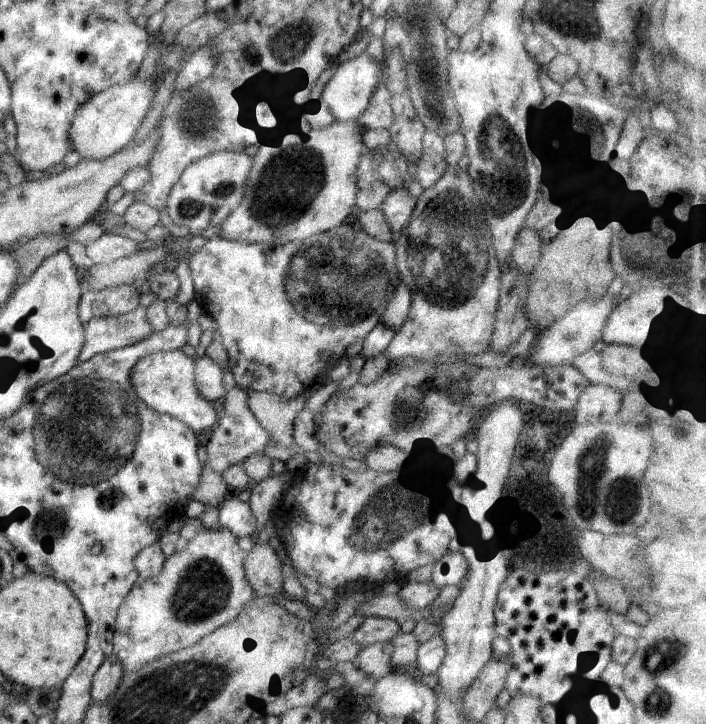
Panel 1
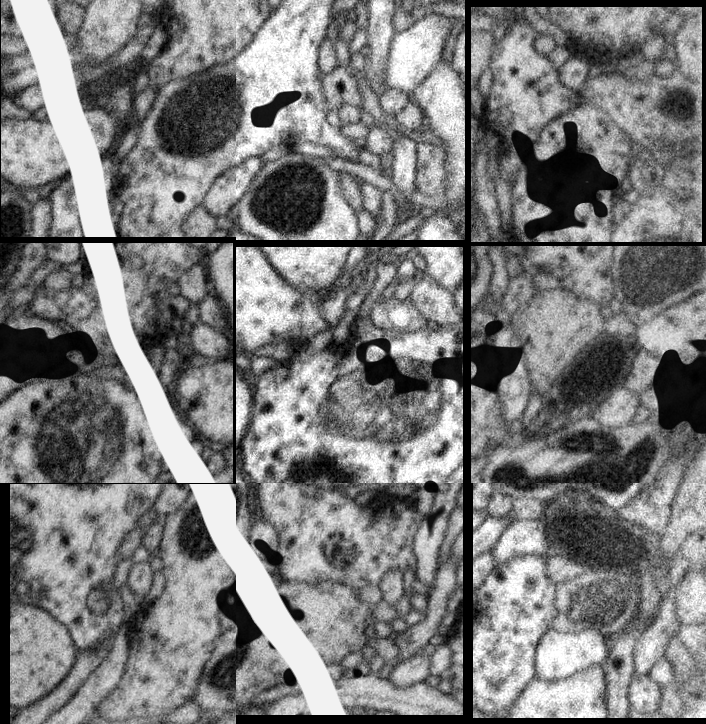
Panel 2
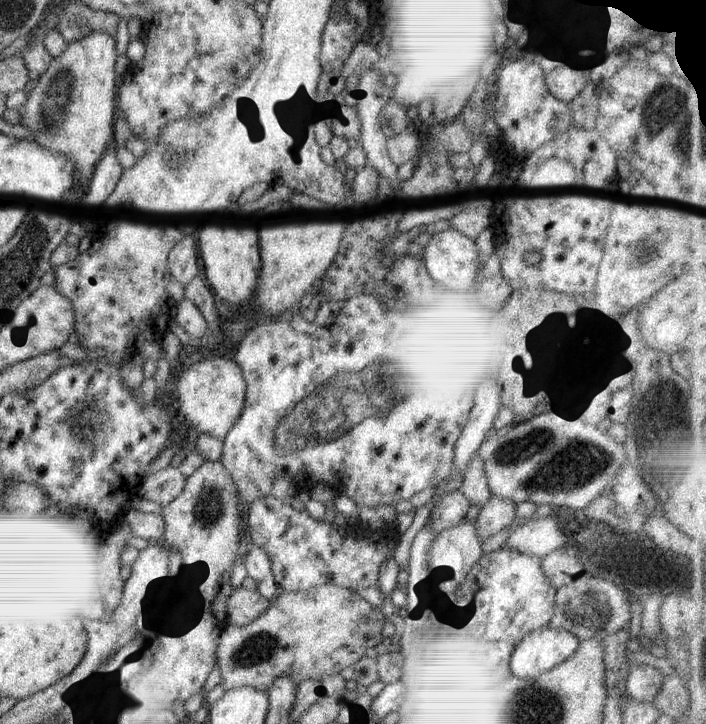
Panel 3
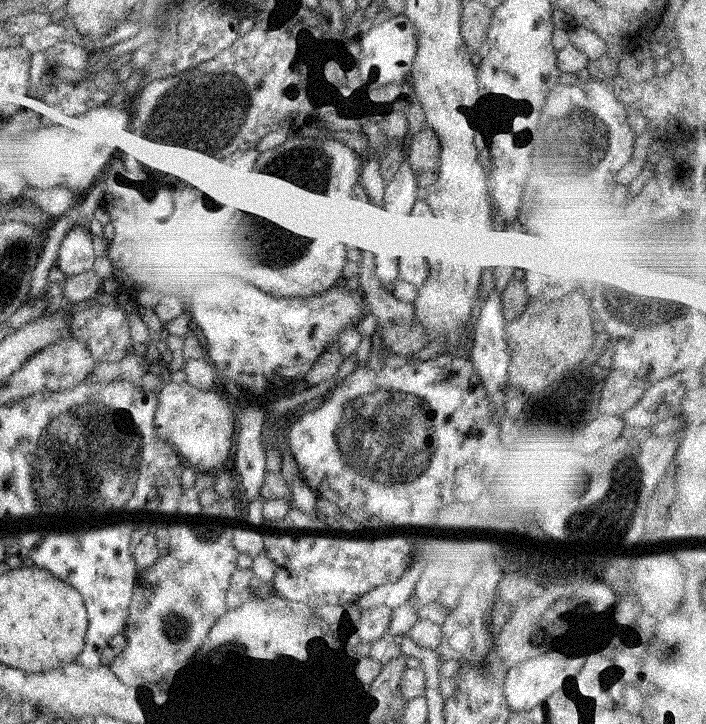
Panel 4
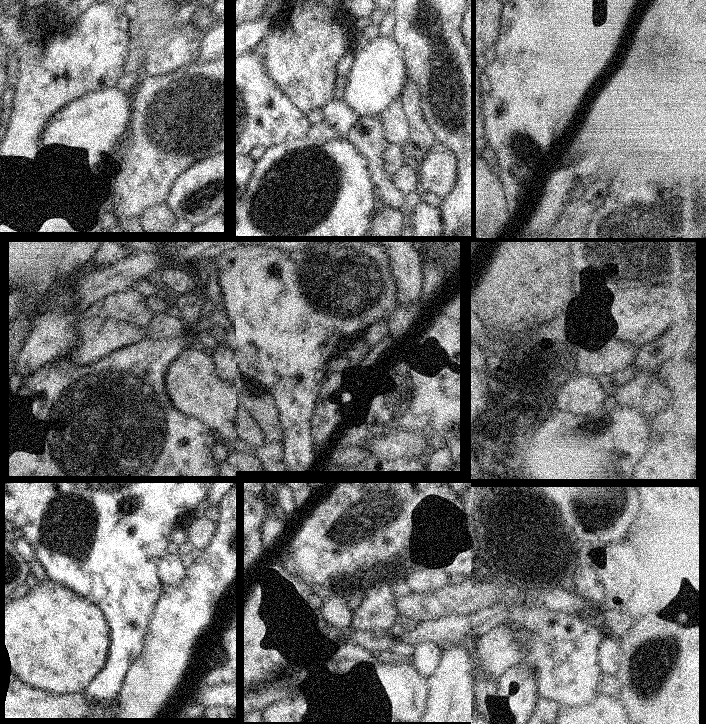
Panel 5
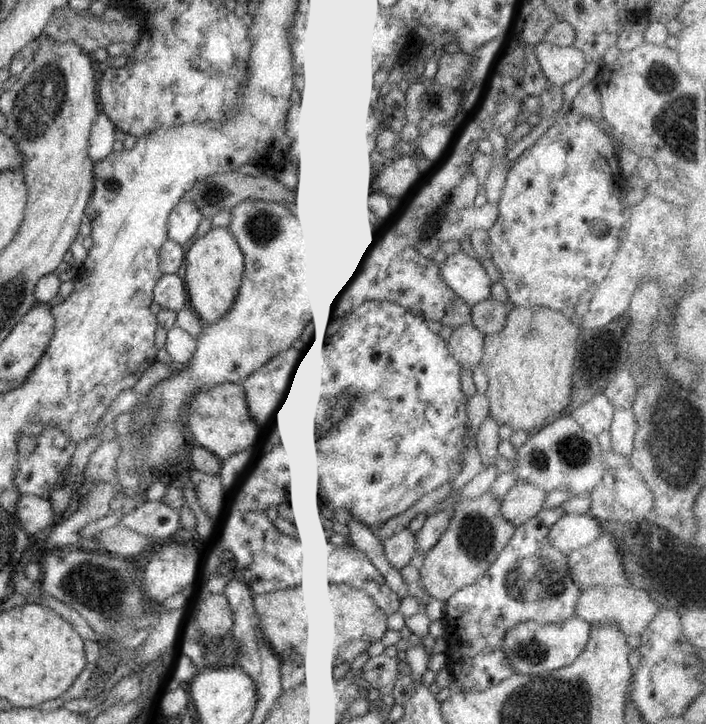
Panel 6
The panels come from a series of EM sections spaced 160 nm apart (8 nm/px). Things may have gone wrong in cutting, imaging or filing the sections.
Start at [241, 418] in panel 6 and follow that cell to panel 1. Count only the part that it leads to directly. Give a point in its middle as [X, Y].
[165, 381]

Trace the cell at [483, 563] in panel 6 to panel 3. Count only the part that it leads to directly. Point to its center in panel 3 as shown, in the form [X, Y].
[453, 553]

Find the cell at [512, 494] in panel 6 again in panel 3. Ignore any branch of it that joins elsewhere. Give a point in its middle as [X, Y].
[497, 513]

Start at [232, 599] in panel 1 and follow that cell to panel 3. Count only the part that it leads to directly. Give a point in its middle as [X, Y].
[203, 524]

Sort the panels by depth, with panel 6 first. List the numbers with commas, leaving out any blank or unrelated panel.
6, 3, 2, 4, 5, 1

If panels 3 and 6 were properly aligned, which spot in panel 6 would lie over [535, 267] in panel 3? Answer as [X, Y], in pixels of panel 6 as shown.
[542, 278]

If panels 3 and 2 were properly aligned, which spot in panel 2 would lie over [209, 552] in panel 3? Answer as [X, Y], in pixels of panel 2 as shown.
[202, 567]

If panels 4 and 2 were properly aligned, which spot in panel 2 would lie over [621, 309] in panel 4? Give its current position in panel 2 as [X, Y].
[638, 287]

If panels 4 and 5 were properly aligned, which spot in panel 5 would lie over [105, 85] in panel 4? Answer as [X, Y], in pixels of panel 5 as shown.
[97, 78]

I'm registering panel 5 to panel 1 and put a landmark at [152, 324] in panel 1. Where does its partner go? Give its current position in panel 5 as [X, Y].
[168, 321]

